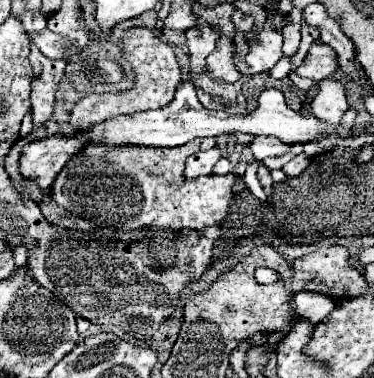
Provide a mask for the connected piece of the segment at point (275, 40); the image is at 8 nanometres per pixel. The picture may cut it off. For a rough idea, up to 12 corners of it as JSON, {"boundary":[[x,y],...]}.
{"boundary":[[262,29],[240,73],[270,71],[282,59],[282,33]]}

